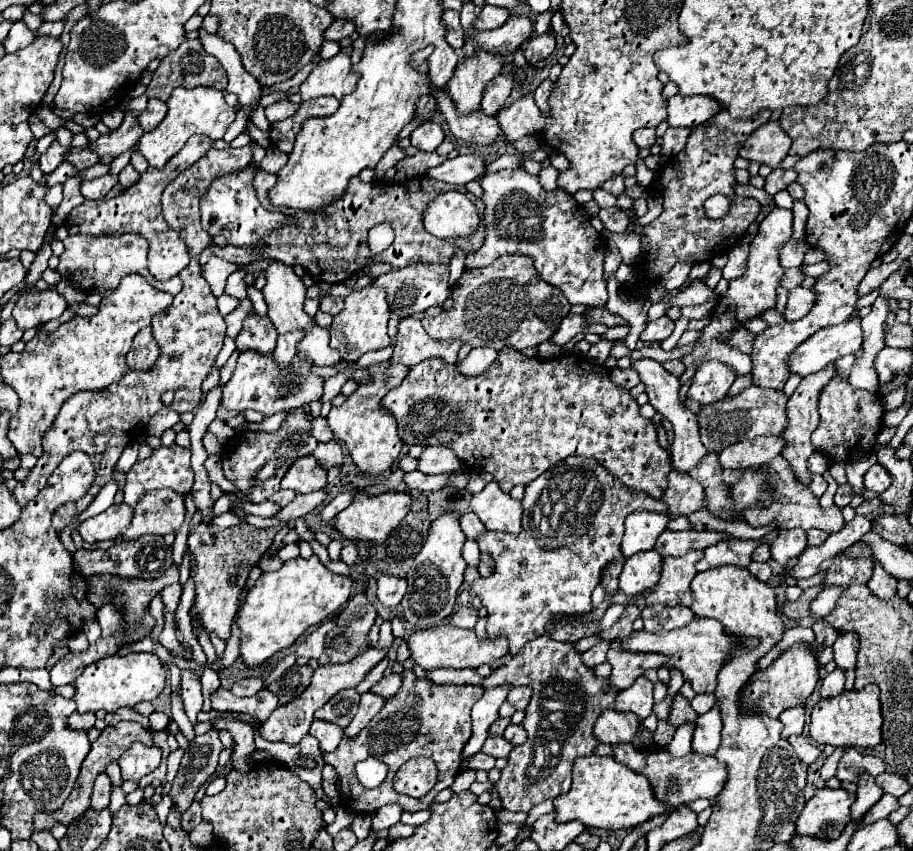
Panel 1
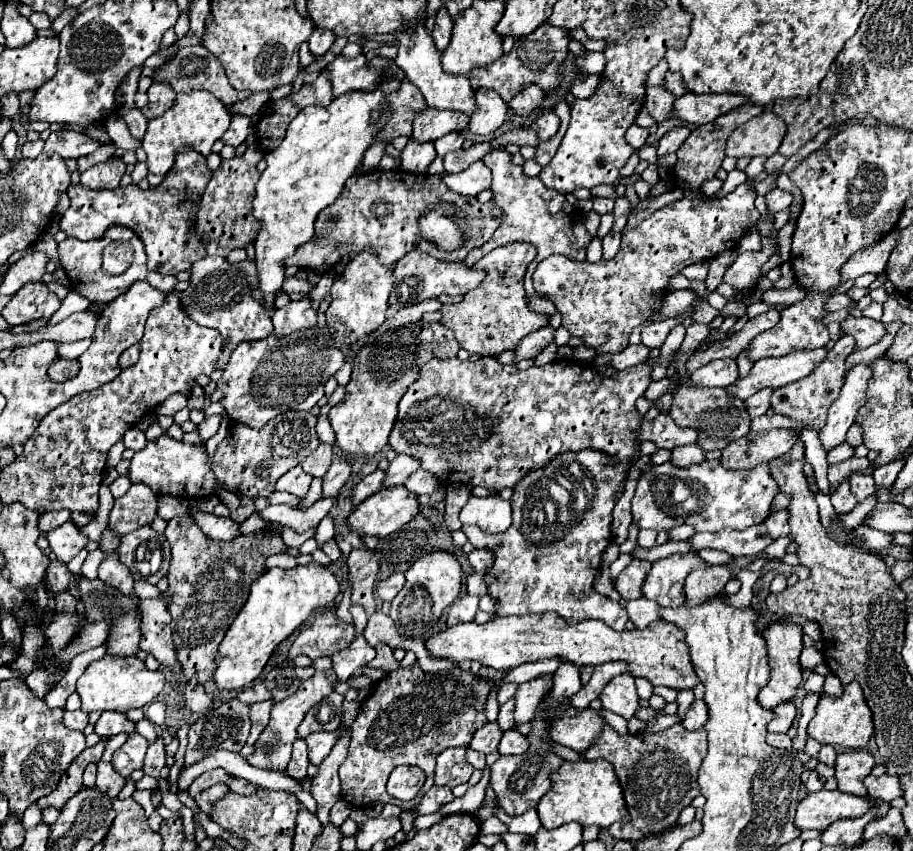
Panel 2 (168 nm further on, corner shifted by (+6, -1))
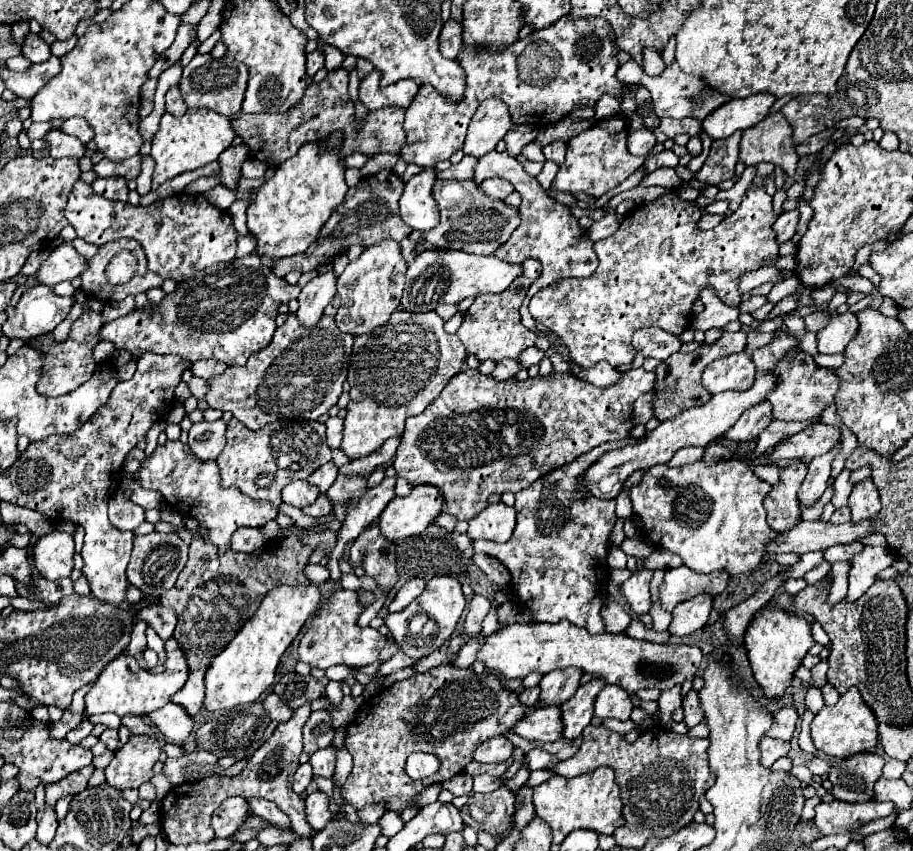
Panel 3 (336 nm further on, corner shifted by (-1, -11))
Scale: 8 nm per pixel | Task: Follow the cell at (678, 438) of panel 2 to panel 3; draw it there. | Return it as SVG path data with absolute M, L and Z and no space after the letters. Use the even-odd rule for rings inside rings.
M642 438L606 442L582 454L582 458L576 458L574 462L538 478L534 486L516 494L516 528L508 542L472 542L476 552L496 556L510 570L514 596L518 604L530 612L534 622L570 620L572 624L586 628L590 634L606 632L600 610L606 602L606 558L610 534L616 522L616 502L590 498L590 494L578 494L578 474L588 470L602 454L640 440Z

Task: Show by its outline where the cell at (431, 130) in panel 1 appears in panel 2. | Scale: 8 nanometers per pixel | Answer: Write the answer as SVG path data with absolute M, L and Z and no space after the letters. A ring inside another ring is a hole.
M409 140L401 152L401 168L411 174L425 174L435 156L433 144L415 144L415 140Z

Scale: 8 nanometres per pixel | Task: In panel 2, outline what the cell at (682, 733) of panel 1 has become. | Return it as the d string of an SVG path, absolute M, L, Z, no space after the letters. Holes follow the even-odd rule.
M679 690L679 692L677 692L677 702L679 702L677 714L679 714L679 716L683 716L683 712L689 708L689 704L691 704L693 698L695 698L695 696L693 696L691 690Z

